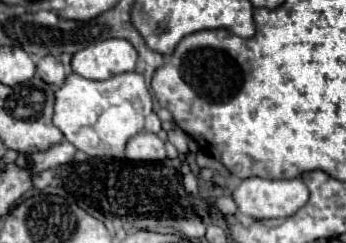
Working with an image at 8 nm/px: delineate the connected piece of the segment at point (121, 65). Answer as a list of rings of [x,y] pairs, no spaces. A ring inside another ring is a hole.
[[[109,38],[79,50],[71,60],[71,68],[83,78],[107,80],[115,74],[135,70],[135,62],[137,50],[129,40]]]

